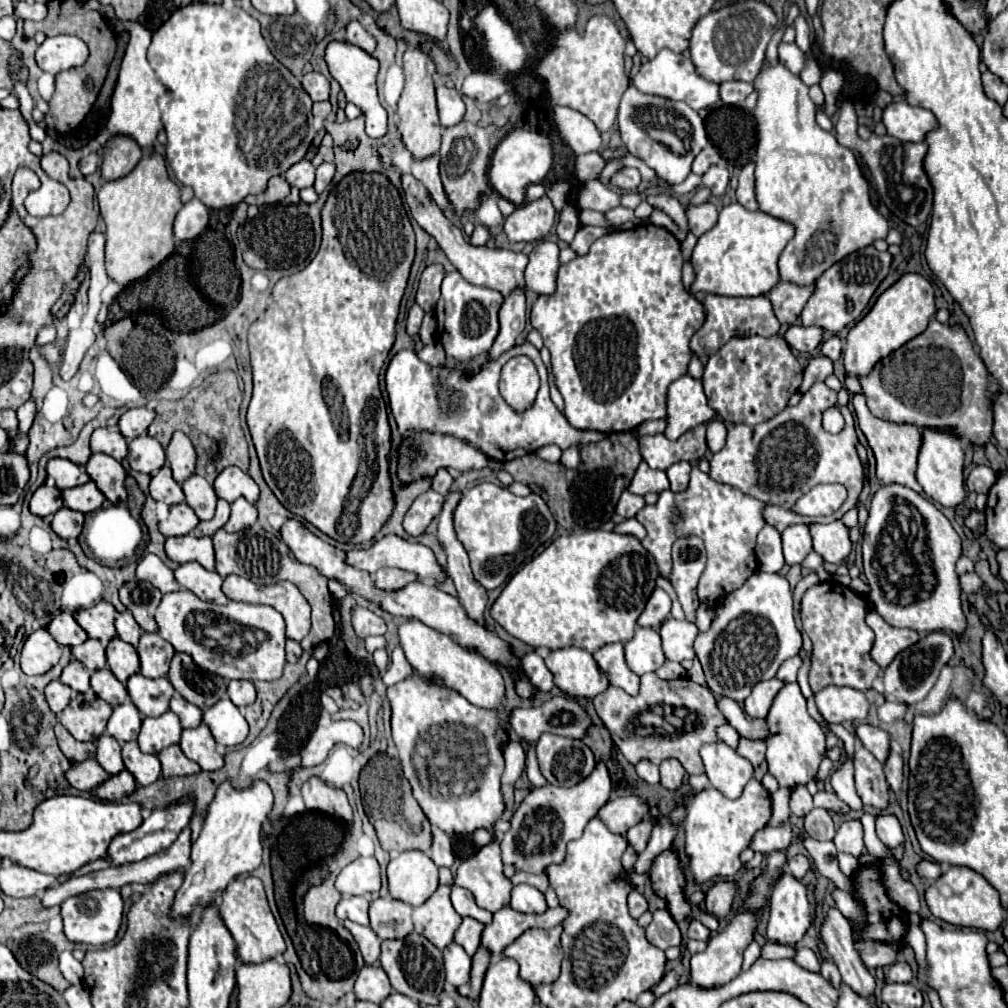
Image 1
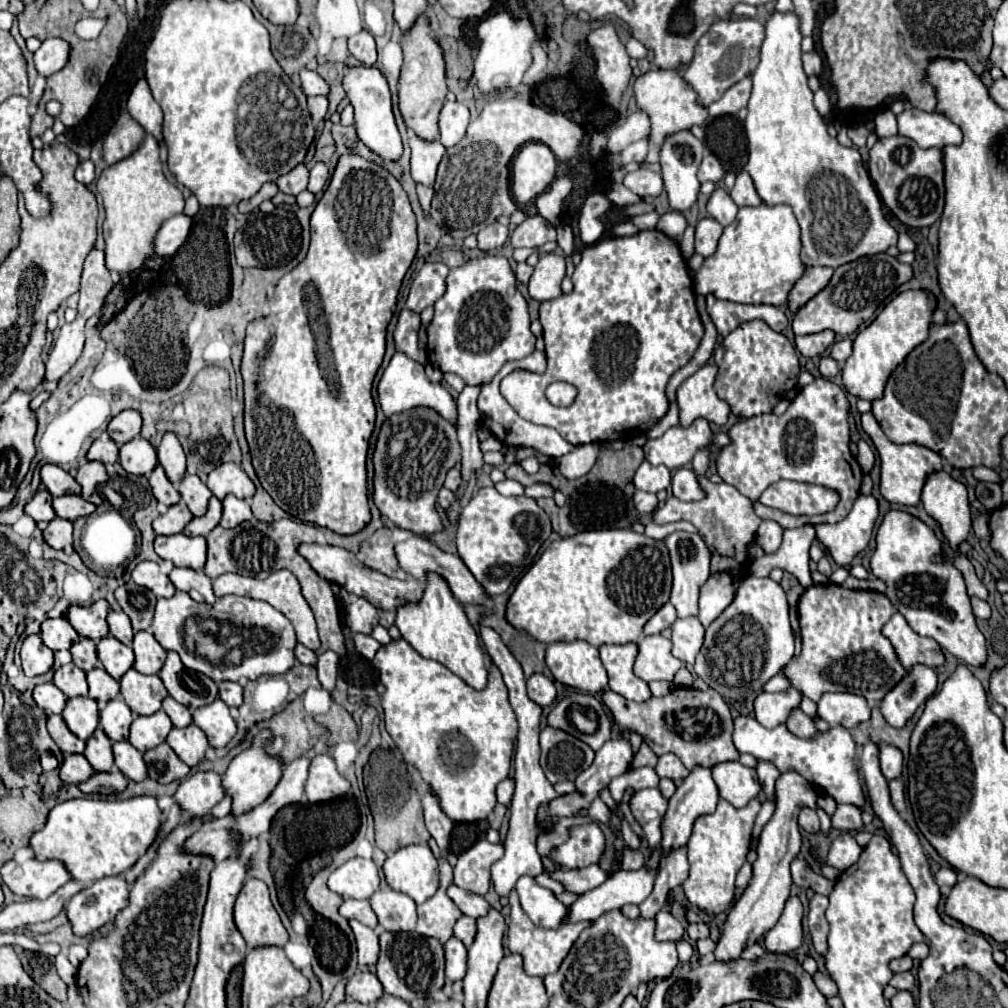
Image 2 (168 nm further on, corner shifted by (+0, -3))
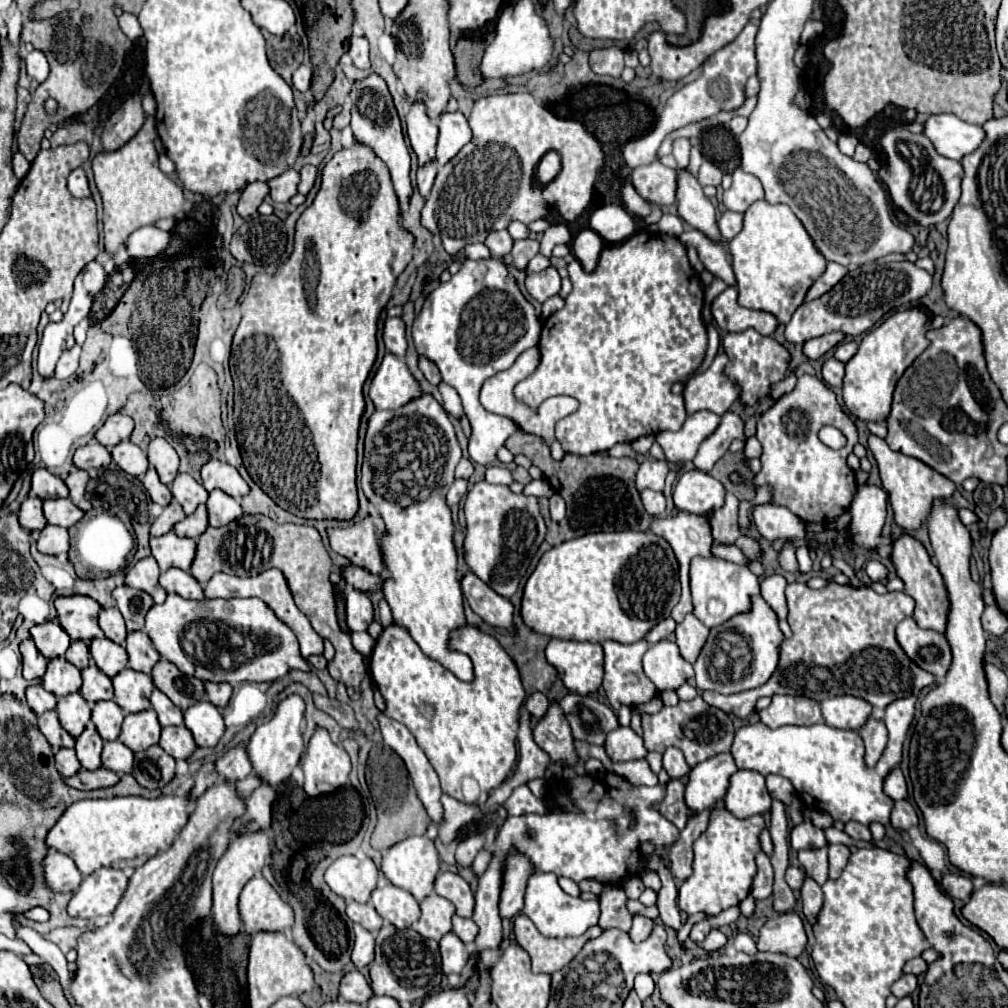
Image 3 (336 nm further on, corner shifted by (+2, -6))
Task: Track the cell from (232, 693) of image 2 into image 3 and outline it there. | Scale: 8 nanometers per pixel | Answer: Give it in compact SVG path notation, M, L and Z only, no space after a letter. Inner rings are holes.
M208 682L208 684L206 684L206 694L208 694L210 702L212 702L216 708L224 710L224 708L228 706L228 702L230 702L232 686L230 686L230 684L226 684L226 682L222 682L222 684Z

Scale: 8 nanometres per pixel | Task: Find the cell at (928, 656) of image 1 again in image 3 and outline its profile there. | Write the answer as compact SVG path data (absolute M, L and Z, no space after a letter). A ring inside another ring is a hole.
M916 696L894 700L886 706L884 724L888 728L888 746L878 760L876 768L864 766L865 747L862 738L854 730L840 730L828 724L812 726L782 726L770 730L762 722L742 726L732 742L732 756L738 768L754 770L760 774L778 774L792 782L800 800L816 810L828 812L834 820L856 820L862 824L890 820L892 798L882 792L882 778L900 764L902 742L908 726L914 718Z

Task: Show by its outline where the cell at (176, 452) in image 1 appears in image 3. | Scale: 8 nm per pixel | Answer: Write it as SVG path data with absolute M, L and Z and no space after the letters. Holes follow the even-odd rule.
M154 438L148 446L148 460L158 470L160 482L170 486L178 474L180 464L176 450L164 438Z

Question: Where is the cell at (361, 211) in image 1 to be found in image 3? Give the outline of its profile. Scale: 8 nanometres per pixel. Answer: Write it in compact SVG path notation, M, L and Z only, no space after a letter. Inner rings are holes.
M354 144L352 148L344 148L334 154L334 158L322 170L322 186L314 198L314 202L302 212L296 222L296 238L294 252L286 260L286 264L272 276L258 274L254 276L248 296L242 300L242 322L234 334L232 342L232 358L230 370L234 378L234 422L236 422L236 438L242 450L244 466L252 480L268 494L268 488L274 490L274 502L288 510L294 516L302 516L306 520L352 520L358 512L358 494L356 494L356 446L358 446L358 430L360 418L366 410L364 402L364 382L376 362L378 342L378 316L382 308L388 304L392 296L392 288L398 276L404 272L414 254L414 234L410 234L400 224L400 206L396 192L392 188L392 180L388 168L368 146Z

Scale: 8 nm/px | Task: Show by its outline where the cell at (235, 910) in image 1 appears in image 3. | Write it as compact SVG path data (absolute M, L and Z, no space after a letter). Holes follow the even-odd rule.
M252 878L240 894L240 916L244 930L252 936L258 932L284 932L292 928L292 908L280 900L278 892L262 878Z

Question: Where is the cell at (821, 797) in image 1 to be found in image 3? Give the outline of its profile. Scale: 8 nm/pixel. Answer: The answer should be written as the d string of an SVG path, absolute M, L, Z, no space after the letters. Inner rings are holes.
M846 822L844 832L852 838L852 840L872 840L868 826L860 824L860 822Z

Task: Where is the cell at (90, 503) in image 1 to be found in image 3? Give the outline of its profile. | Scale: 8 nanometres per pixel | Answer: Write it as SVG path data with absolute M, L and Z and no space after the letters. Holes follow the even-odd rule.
M62 498L46 500L44 510L46 510L48 524L56 524L56 526L62 526L62 528L74 526L84 516L84 510L76 508L70 500L62 500Z

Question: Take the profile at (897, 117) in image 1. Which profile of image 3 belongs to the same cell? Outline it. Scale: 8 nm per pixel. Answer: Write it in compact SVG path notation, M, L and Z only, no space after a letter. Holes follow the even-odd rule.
M938 114L924 122L924 136L934 144L938 154L960 160L964 154L970 154L980 146L984 130L962 122L954 114Z

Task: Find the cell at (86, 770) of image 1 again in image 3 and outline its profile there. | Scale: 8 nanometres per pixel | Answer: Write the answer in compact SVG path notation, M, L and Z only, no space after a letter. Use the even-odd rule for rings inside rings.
M60 748L60 750L56 752L56 768L58 768L58 772L60 772L64 778L70 778L70 776L74 776L82 766L80 766L74 750L70 750L70 748Z

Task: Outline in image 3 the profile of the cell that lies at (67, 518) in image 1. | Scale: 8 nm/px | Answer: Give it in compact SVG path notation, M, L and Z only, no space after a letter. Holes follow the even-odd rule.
M48 524L38 538L38 550L44 554L66 554L70 548L68 530L62 526Z

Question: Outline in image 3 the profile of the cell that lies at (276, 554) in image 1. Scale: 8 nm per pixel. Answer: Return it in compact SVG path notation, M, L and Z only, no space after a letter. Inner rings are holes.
M244 514L238 520L230 522L222 528L208 528L198 538L198 550L192 564L192 576L204 586L214 572L226 572L234 576L258 576L268 568L278 568L284 572L288 586L294 594L296 606L310 618L312 628L324 638L330 640L336 654L328 664L330 676L344 684L346 688L356 688L366 676L366 660L358 654L350 642L350 634L342 632L336 618L336 600L332 592L332 584L328 580L332 572L332 560L322 544L322 538L312 526L298 524L276 524L266 516L250 516Z

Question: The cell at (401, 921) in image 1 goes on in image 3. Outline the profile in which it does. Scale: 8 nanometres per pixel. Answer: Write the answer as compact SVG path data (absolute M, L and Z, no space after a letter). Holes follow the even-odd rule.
M386 884L384 888L376 888L370 902L374 902L374 910L384 920L388 920L400 930L410 928L420 918L420 908L414 896L392 884Z

